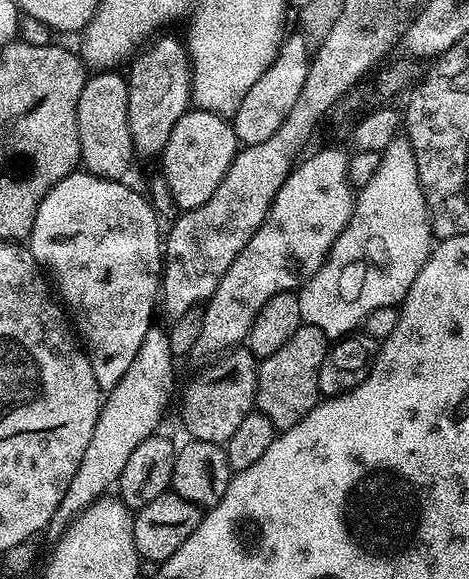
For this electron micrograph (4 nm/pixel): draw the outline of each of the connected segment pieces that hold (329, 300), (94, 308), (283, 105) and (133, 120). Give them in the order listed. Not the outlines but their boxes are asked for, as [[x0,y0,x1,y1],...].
[[298,134,433,342],[26,170,164,394],[230,34,310,146],[126,36,192,158]]

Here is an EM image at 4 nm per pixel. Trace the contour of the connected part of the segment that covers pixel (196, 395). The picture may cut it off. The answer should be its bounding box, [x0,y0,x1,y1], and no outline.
[180,346,257,446]

